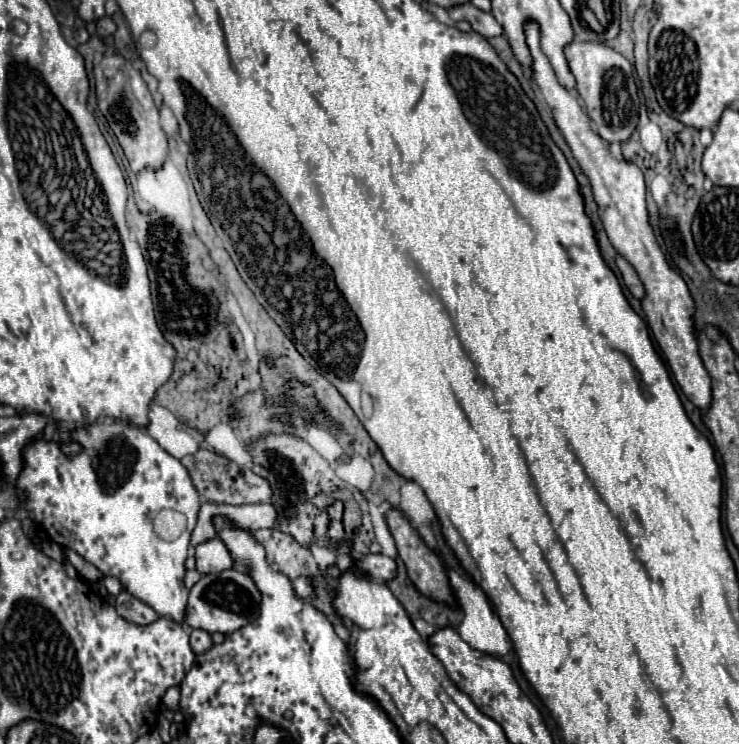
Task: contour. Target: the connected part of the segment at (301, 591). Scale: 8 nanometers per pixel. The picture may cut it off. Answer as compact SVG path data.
M299 577L293 581L293 589L295 589L295 595L305 599L305 597L313 597L313 587L311 587L311 581L307 577Z

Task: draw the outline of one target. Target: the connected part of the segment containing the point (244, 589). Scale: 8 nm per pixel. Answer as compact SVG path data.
M233 567L219 575L203 575L191 587L185 623L193 629L205 629L209 633L233 633L259 617L259 605L261 593L255 587L255 581L251 581L251 575L239 567Z

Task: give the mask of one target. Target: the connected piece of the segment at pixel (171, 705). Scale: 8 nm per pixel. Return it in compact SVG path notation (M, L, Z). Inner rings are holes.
M169 687L167 693L163 695L163 705L171 711L177 711L179 709L179 695L181 695L179 687Z

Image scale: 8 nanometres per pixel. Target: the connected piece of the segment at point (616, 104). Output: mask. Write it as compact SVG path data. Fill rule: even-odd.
M577 39L565 47L565 57L571 73L577 79L577 93L583 99L583 109L595 123L595 131L607 143L629 141L639 123L639 95L631 63L603 43L587 43Z

